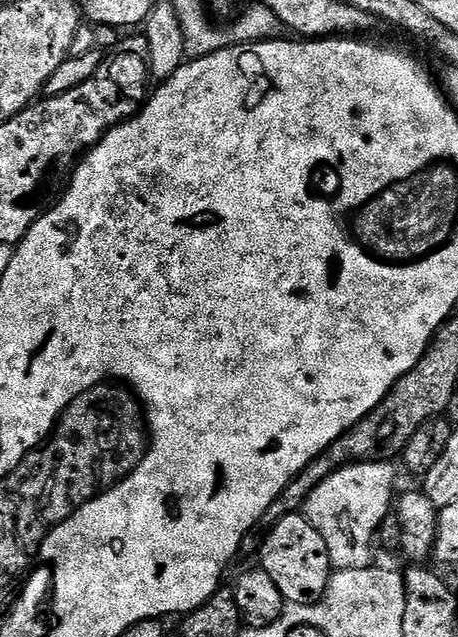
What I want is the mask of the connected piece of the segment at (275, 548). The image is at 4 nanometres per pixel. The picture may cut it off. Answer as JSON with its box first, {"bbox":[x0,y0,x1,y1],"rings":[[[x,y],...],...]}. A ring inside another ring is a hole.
{"bbox":[258,512,333,606],"rings":[[[302,512],[277,519],[270,529],[263,538],[263,547],[259,550],[258,565],[271,577],[273,584],[277,584],[284,603],[309,606],[318,602],[327,591],[333,573],[329,548],[325,548],[321,532],[313,528],[307,515]]]}

